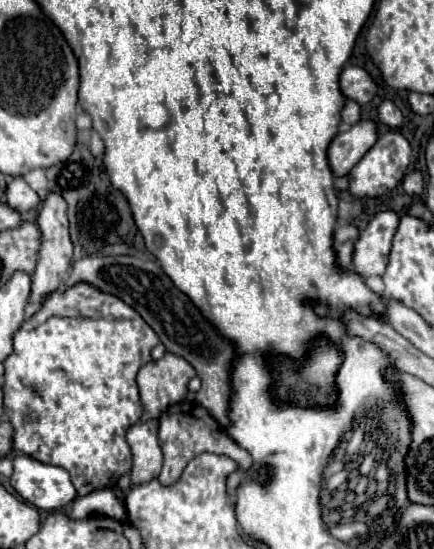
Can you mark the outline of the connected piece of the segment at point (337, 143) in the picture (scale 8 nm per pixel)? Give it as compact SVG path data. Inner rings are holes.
M362 120L348 130L336 134L328 146L328 162L334 176L346 176L358 160L374 146L376 142L376 124Z

